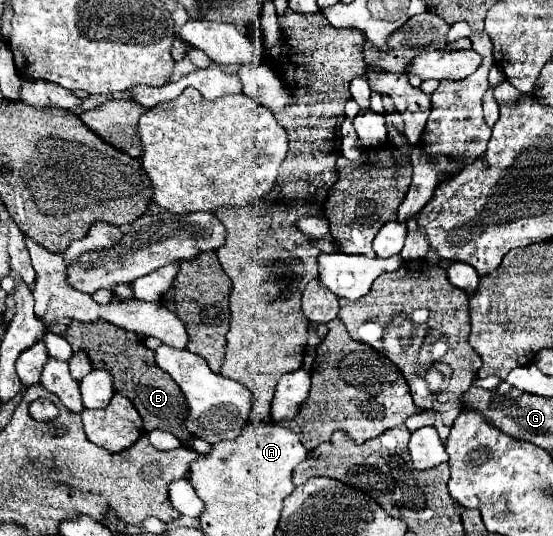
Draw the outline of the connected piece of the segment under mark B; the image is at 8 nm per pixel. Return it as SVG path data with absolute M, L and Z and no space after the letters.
M71 321L63 337L71 343L73 351L85 349L91 357L93 367L105 367L111 369L115 377L115 389L121 395L127 395L135 409L139 411L143 419L145 431L153 429L163 429L173 433L179 441L187 443L193 435L185 427L185 419L189 415L187 401L183 399L183 393L179 391L179 385L171 381L159 365L155 365L155 353L143 345L143 341L125 329L119 329L117 325L111 325L109 321L95 321L95 323L81 323L81 321Z

